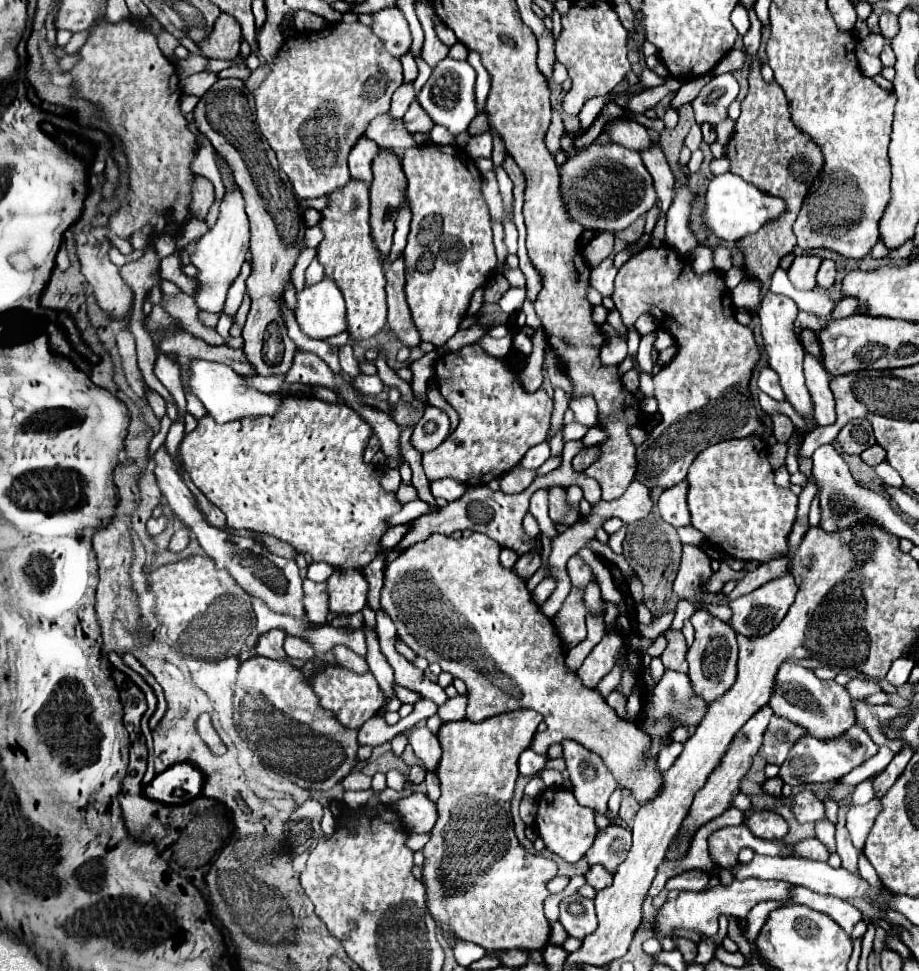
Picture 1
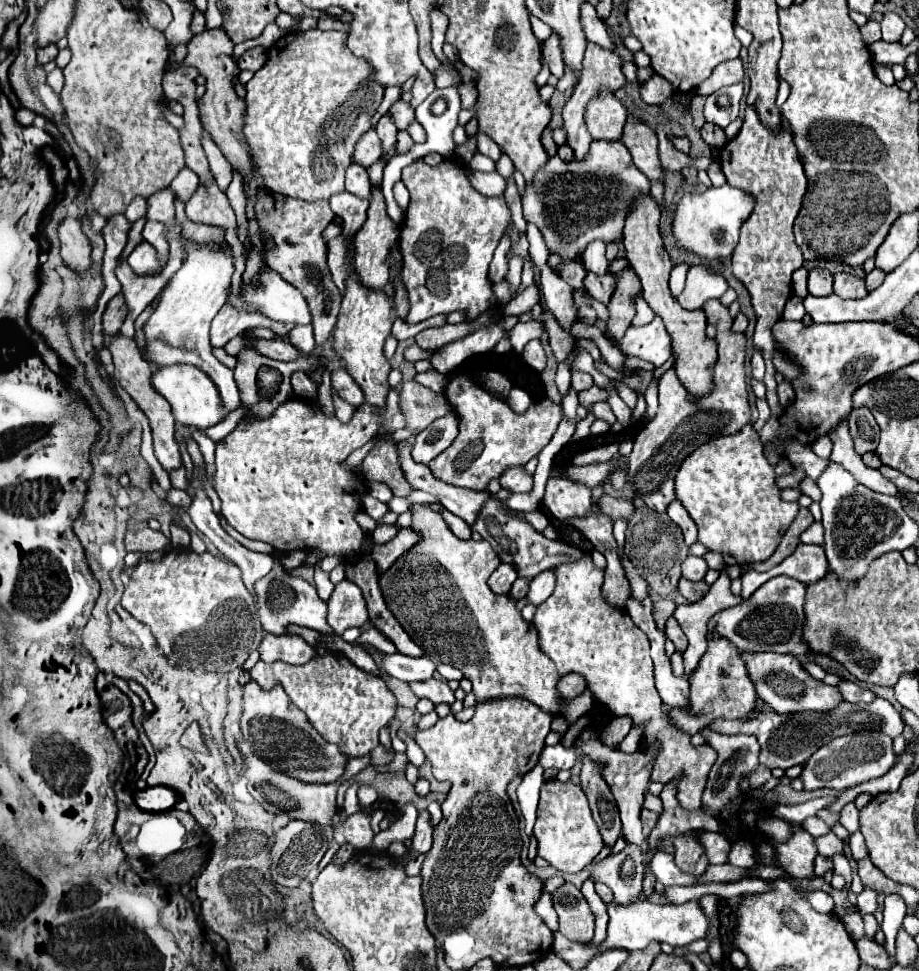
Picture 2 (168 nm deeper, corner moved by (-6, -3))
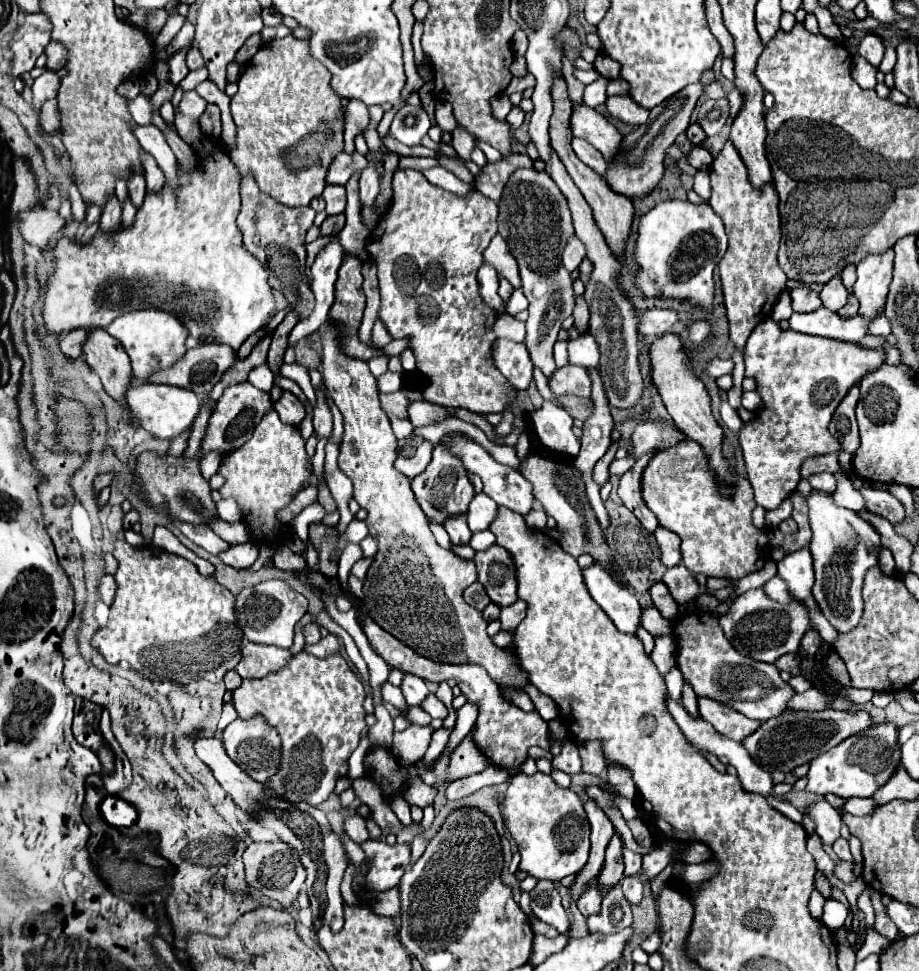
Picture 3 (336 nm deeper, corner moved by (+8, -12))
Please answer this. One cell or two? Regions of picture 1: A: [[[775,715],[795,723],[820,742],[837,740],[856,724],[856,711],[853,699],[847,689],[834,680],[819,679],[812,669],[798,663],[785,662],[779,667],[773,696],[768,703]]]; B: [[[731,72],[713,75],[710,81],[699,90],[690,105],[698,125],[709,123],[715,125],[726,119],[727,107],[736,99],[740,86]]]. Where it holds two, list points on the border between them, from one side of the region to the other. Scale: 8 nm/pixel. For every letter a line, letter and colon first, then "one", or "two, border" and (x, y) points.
A: one
B: one

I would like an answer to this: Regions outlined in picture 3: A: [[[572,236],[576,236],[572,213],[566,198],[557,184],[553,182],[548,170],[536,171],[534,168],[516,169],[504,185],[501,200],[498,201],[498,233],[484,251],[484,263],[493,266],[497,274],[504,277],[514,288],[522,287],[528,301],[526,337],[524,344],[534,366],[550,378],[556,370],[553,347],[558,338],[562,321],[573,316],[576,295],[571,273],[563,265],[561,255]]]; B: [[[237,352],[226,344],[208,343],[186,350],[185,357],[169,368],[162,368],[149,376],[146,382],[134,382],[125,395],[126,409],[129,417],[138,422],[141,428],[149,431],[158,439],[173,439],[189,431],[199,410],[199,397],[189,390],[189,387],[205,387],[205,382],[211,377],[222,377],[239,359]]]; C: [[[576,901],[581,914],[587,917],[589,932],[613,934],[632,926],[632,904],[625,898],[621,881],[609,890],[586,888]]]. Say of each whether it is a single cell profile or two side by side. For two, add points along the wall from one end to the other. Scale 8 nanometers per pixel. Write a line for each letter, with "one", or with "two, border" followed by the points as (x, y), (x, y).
A: two, border (498, 231), (517, 263), (522, 286)
B: two, border (147, 382), (182, 386), (188, 390)
C: two, border (601, 889), (599, 910), (587, 917)

